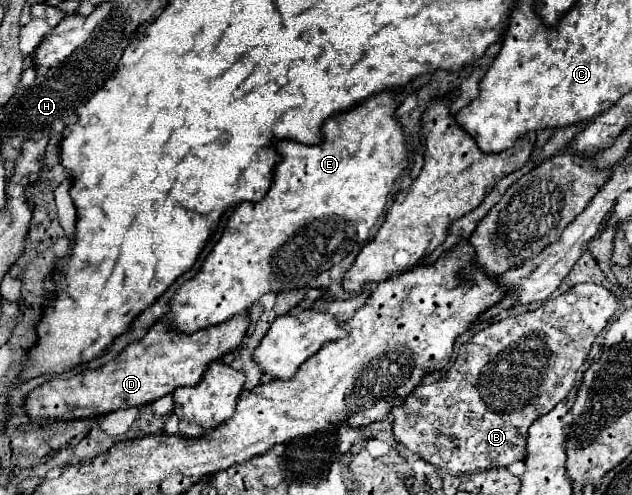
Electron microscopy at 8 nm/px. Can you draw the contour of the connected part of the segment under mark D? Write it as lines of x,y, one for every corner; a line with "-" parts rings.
237,316
223,324
209,326
195,334
185,336
171,332
165,324
155,324
145,334
145,338
129,344
109,364
95,370
83,370
65,380
55,378
31,390
25,398
23,410
29,414
31,420
41,422
41,420
65,420
65,416
69,414
77,420
77,418
101,416
119,408
151,404
157,398
171,394
179,386
197,384
205,368
213,360
239,346
239,342
247,332
247,326
249,318

